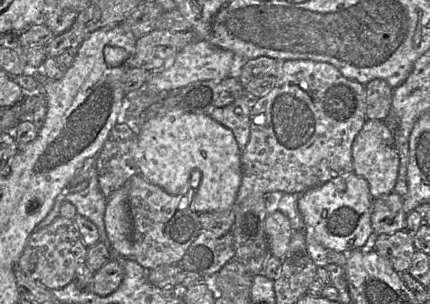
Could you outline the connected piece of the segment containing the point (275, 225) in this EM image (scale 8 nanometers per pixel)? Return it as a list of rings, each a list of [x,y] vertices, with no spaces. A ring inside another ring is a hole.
[[[278,209],[270,213],[265,220],[265,233],[271,255],[285,259],[293,234],[289,218]]]

